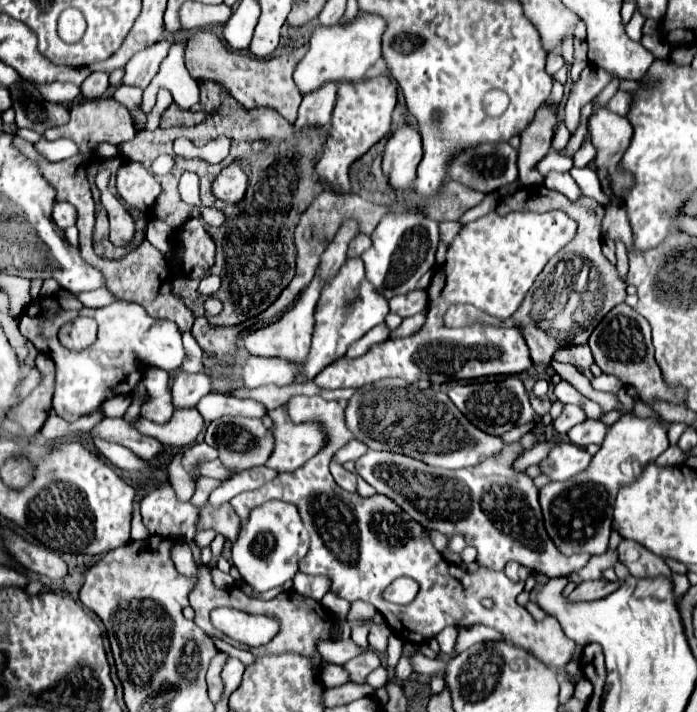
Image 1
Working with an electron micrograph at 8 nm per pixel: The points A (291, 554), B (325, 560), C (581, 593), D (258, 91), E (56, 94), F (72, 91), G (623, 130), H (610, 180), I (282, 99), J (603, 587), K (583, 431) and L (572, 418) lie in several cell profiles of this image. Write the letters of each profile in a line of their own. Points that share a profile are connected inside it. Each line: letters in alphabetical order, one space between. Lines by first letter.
A
B
C J
D I
E F
G H
K
L

